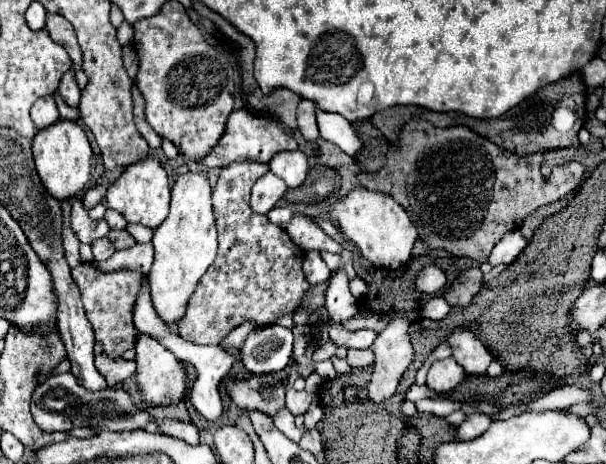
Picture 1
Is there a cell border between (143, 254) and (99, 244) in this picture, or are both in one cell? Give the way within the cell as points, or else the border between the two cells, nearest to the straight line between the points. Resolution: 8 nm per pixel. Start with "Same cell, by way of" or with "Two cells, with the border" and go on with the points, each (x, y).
Two cells, with the border (94, 260), (99, 262), (107, 261), (117, 250)

